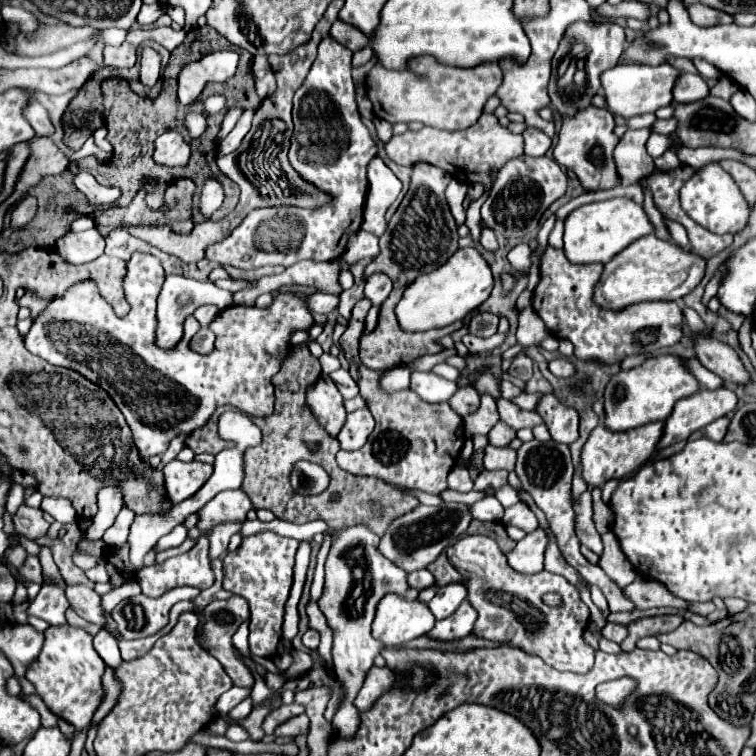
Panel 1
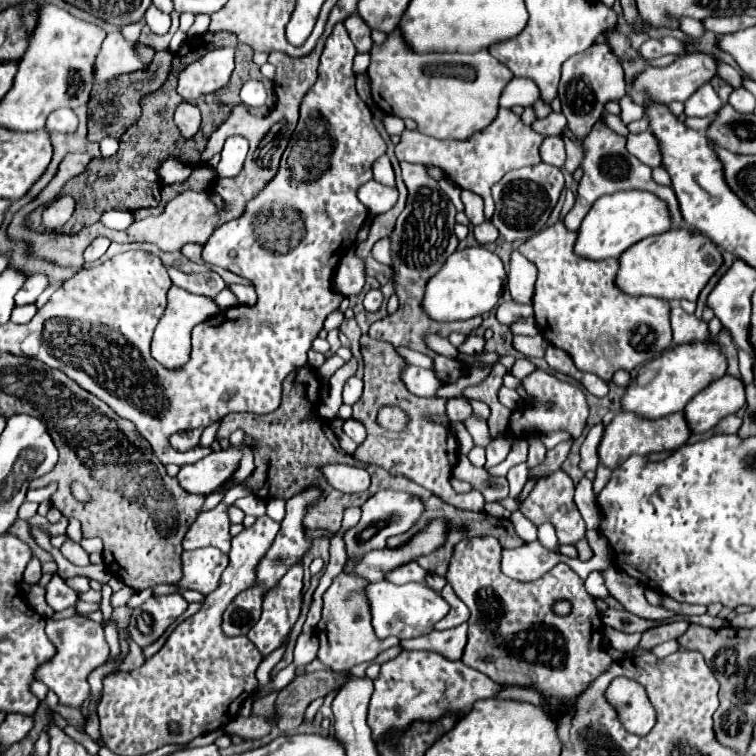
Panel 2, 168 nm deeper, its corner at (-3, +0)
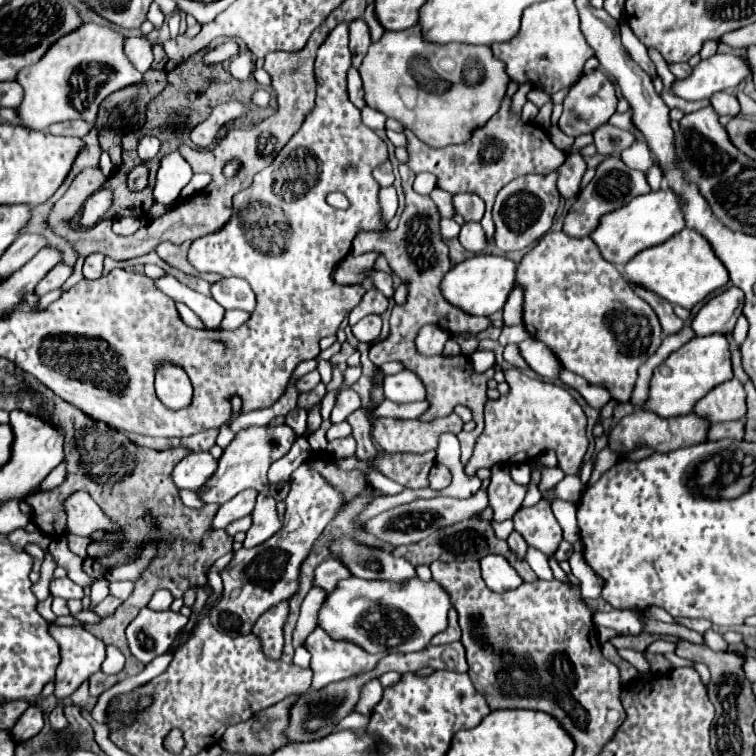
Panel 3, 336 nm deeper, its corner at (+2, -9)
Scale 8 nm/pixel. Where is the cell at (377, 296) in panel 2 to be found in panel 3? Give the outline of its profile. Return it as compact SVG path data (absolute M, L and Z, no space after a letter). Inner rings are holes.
M366 316L356 326L352 326L352 334L356 336L356 340L364 344L372 344L374 340L378 340L380 330L382 330L380 316Z

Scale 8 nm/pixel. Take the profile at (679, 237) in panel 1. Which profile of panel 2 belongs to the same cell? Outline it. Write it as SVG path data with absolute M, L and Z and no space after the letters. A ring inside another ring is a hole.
M599 119L591 133L581 139L581 147L583 147L583 161L581 161L581 169L583 169L583 177L579 181L579 191L577 191L577 201L573 205L573 209L569 211L569 215L565 217L565 227L569 231L577 231L583 217L589 213L589 209L593 207L593 203L603 197L603 195L609 195L609 193L617 193L617 191L631 191L631 189L639 189L639 191L649 191L653 193L655 197L661 197L661 201L667 203L667 209L669 209L669 217L671 217L671 227L681 227L683 225L683 217L679 213L679 201L673 193L671 187L665 187L665 185L657 185L653 179L651 179L651 167L641 163L637 157L633 157L627 147L625 147L627 139L619 133L615 133L613 129L607 127L607 123L603 119Z

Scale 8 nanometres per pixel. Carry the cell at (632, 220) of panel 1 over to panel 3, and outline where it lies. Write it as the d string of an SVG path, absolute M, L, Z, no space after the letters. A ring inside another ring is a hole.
M660 188L648 194L636 196L628 206L614 210L612 214L606 214L600 226L596 228L596 232L592 234L592 240L600 248L602 258L622 270L622 266L630 262L638 252L666 242L668 238L678 234L682 228L684 228L684 212L682 212L682 202L678 194L674 194L672 188Z

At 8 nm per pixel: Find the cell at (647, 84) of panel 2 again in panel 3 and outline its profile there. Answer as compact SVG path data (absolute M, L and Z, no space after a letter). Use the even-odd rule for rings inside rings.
M714 54L708 60L702 60L692 76L686 80L678 80L672 92L684 100L704 100L710 94L728 90L744 82L752 74L746 58L738 58L732 54Z

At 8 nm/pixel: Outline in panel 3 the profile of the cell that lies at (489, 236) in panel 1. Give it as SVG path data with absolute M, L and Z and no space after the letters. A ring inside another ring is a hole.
M464 222L462 230L458 234L458 240L468 252L474 252L474 254L484 252L488 248L486 234L484 234L480 222Z

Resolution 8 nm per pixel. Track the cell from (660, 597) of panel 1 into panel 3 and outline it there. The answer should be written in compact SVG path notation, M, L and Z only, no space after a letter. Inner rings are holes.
M678 618L678 622L684 624L684 626L690 628L690 630L700 632L700 634L704 634L704 632L708 632L708 630L712 628L712 624L710 624L708 620L688 620L688 618Z

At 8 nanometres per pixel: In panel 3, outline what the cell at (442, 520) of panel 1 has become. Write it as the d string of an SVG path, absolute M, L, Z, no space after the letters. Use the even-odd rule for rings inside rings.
M328 558L314 570L314 586L328 592L332 590L332 586L336 586L338 580L344 580L348 576L350 574L344 572L344 566L340 566L340 562L336 562L334 558Z

